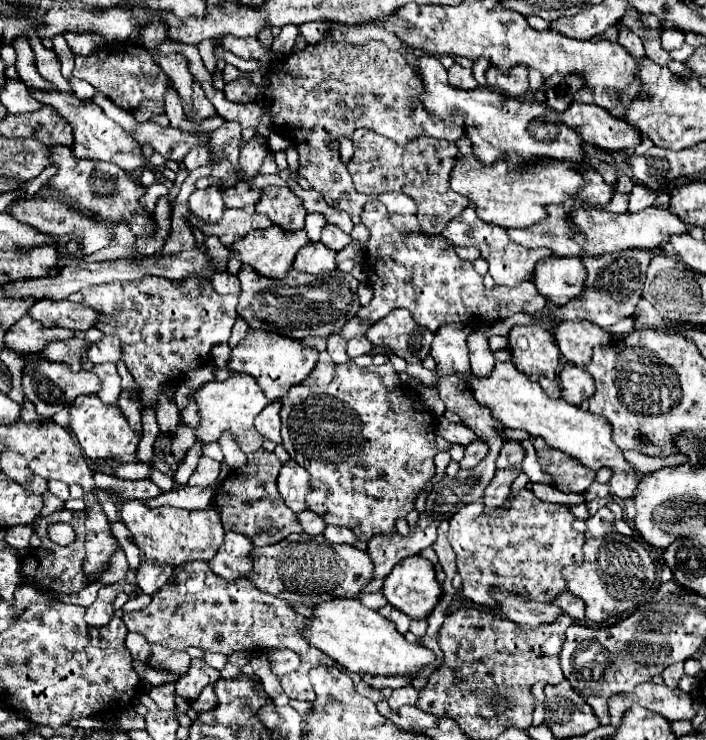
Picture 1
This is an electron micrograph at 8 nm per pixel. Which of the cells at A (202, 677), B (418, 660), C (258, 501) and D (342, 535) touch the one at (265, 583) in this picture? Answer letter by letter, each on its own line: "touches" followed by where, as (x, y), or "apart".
A: apart
B: touches (335, 598)
C: touches (283, 539)
D: touches (336, 542)

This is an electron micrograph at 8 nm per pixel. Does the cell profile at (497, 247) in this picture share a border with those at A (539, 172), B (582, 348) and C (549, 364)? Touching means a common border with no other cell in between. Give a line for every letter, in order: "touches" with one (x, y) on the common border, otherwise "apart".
A: touches (486, 221)
B: apart
C: apart

